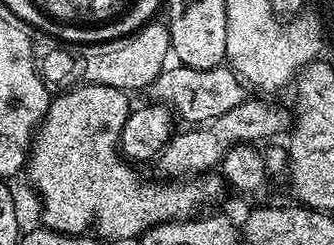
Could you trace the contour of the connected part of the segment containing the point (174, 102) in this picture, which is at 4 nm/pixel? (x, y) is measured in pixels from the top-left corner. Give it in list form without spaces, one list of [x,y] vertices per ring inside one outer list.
[[[182,65],[164,66],[163,71],[153,80],[149,88],[150,98],[157,103],[164,103],[170,107],[172,112],[180,120],[183,119],[187,125],[202,125],[221,117],[221,113],[229,113],[229,109],[237,109],[237,105],[241,105],[249,97],[248,88],[242,79],[231,70],[230,66],[220,65],[213,69],[193,69],[192,67],[184,67]]]

